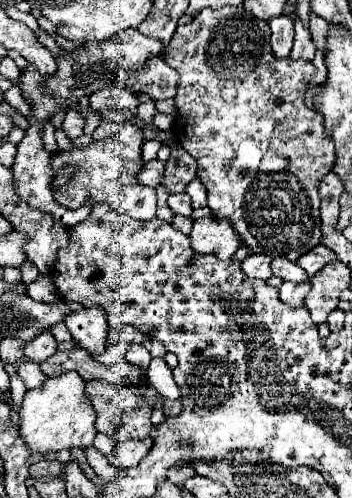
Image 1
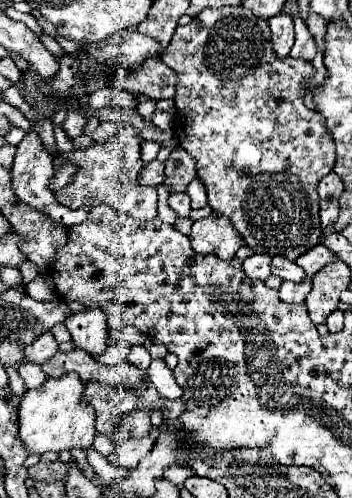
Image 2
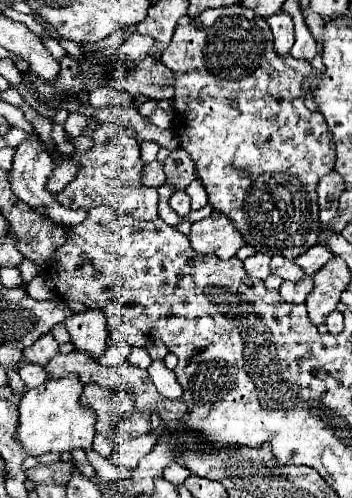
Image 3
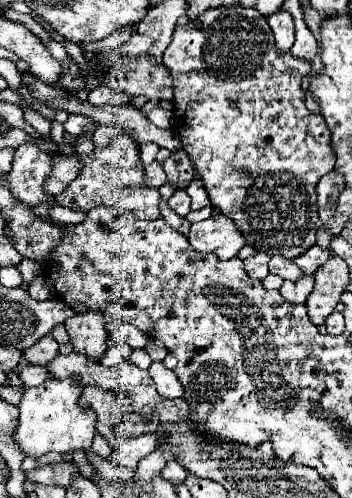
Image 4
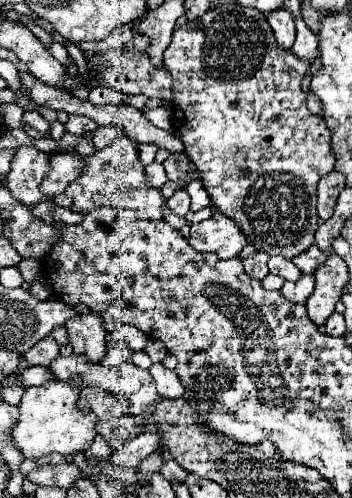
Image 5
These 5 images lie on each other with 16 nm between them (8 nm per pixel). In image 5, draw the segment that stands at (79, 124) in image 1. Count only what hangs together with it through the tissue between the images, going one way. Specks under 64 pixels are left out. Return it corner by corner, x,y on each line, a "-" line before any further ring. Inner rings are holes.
70,116
68,124
66,124
66,130
72,132
72,134
76,134
76,136
80,136
84,132
94,134
96,128
98,128
98,124
94,120
90,120
90,118
84,118
84,116

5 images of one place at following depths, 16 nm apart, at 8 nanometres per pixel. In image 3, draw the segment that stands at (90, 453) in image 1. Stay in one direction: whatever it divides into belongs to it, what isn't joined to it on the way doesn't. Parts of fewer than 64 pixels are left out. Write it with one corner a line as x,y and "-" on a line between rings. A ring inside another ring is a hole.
88,450
86,454
88,454
88,462
94,466
96,474
98,474
104,482
120,482
120,480
126,480
126,478
132,474
132,470
128,470
128,468
118,468
118,466
114,466
114,464
110,464
106,458
98,456
94,450

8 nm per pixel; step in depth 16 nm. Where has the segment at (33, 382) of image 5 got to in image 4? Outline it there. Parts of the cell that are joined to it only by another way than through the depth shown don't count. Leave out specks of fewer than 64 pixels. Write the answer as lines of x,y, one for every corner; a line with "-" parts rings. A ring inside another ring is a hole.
24,366
22,370
20,370
20,378
22,378
22,382
24,382
24,386
26,388
32,388
32,386
40,386
40,384
44,384
48,378
52,378
52,374
48,374
46,370
44,370
44,366

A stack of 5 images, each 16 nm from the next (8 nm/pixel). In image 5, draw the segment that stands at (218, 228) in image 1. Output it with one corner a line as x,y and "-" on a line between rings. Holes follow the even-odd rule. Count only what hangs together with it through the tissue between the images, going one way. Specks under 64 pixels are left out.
220,212
190,226
190,246
198,252
216,252
222,260
234,258
248,244
236,222

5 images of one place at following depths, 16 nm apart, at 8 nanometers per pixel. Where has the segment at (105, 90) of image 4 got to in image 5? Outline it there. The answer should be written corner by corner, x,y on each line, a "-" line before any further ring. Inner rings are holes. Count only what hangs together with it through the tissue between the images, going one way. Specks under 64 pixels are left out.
96,86
88,96
92,104
122,104
122,98
124,98
122,92
116,92
114,88
108,86

